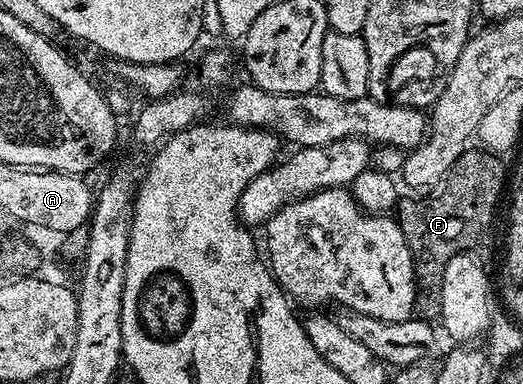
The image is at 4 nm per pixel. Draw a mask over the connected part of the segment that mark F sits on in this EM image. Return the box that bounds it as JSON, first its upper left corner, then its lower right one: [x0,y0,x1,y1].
[398,146,504,322]

